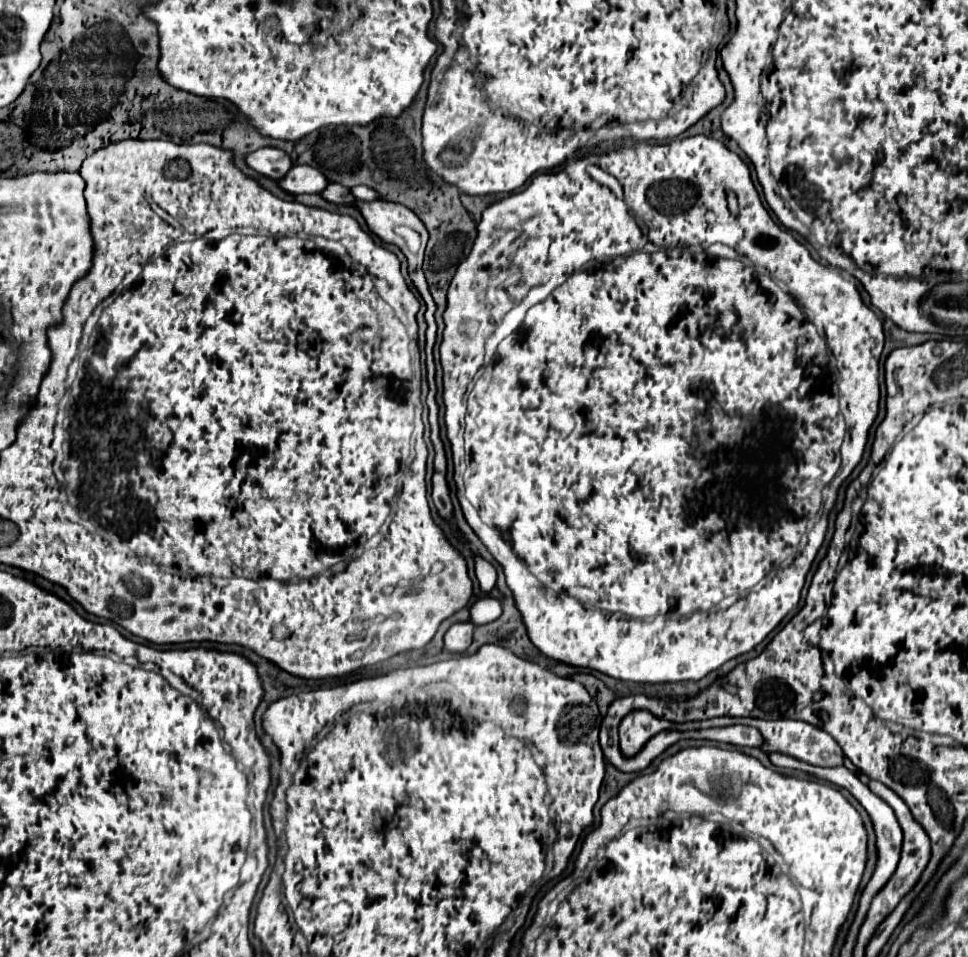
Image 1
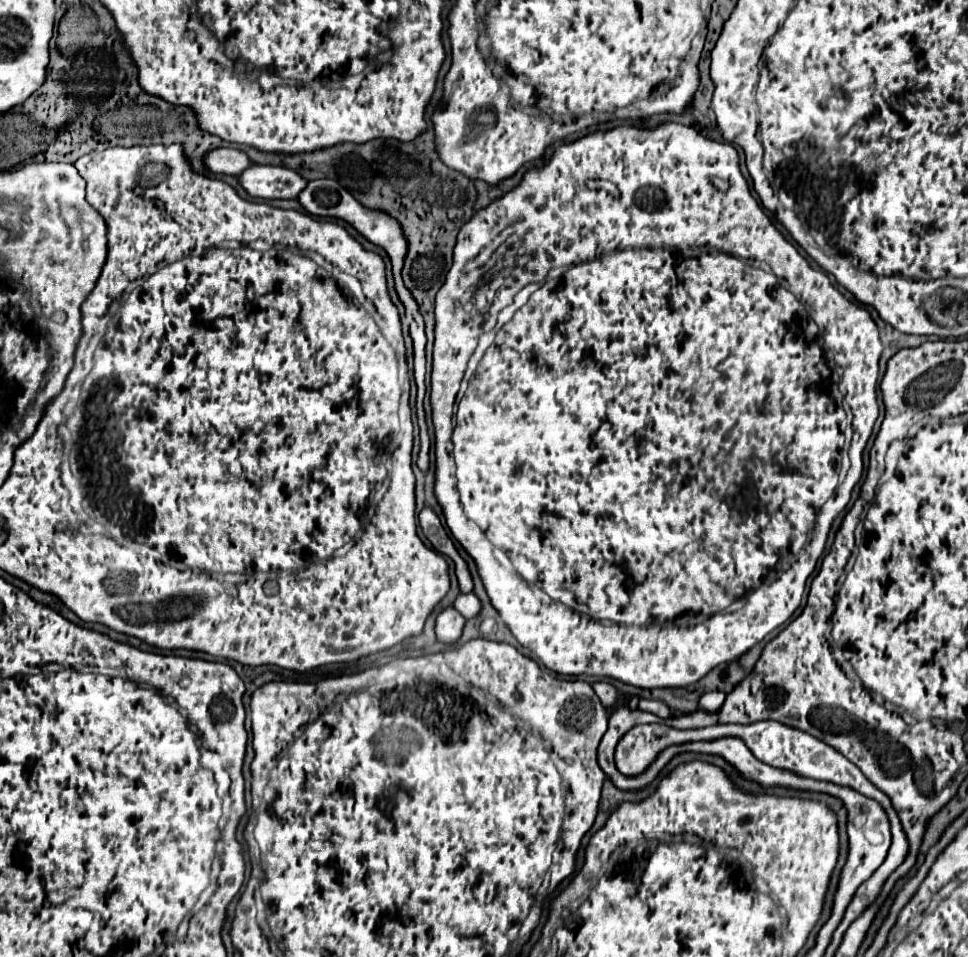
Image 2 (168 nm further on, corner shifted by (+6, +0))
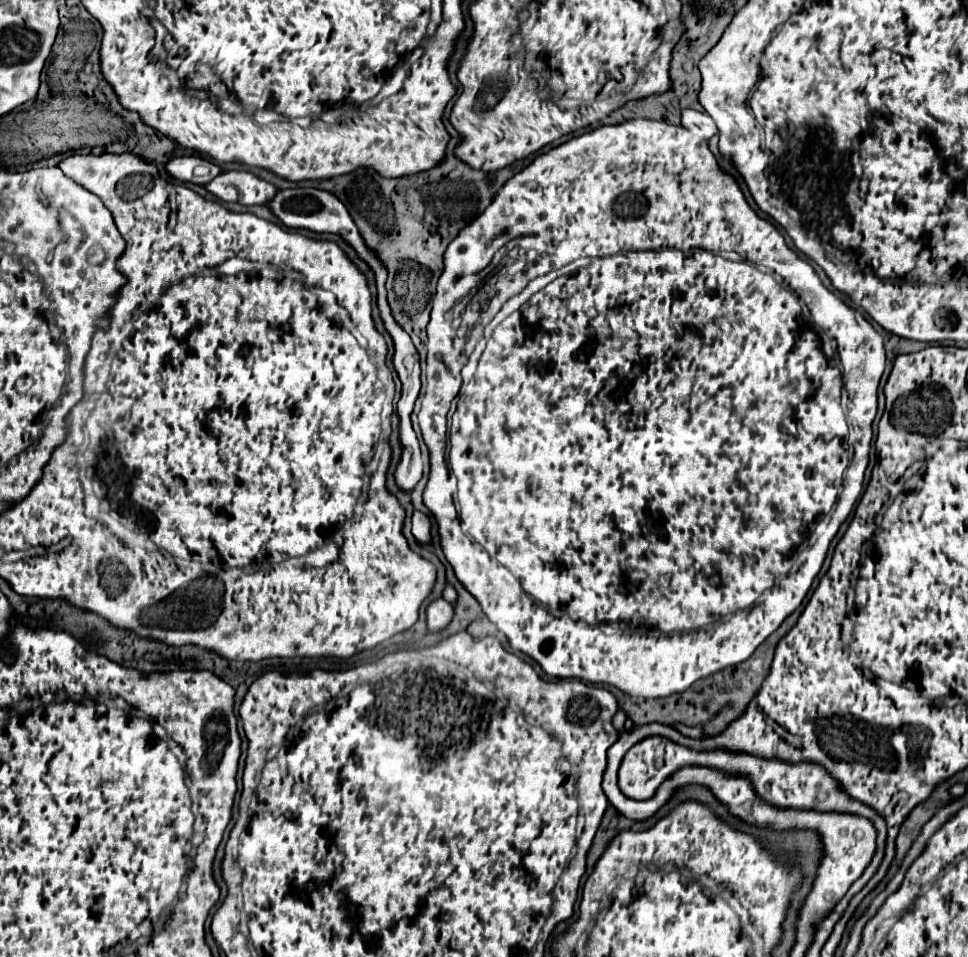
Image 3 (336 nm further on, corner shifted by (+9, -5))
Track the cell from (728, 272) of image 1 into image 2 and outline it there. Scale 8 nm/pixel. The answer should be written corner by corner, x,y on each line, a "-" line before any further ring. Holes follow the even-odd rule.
664,123
664,125
660,125
660,127
656,127
656,129
652,129
652,131
650,131
650,129
638,129
638,127
628,127
628,125
622,125
622,127
616,127
616,129
612,129
612,131
606,131
606,133
592,133
592,135
586,135
586,137
582,137
582,139
578,139
578,141
574,141
574,143
566,143
566,145
560,145
560,147
558,147
558,149
556,149
556,153
554,153
554,157
552,157
552,159
550,159
550,163
546,163
546,165
544,165
544,167
540,167
540,169
530,169
530,171
528,171
528,173
526,173
526,175
524,175
524,179
522,179
522,183
520,183
520,185
518,185
518,187
514,187
514,189
512,189
512,191
508,191
508,193
506,193
506,195
504,195
504,197
500,197
500,199
496,199
496,201
492,201
492,203
490,203
490,205
488,205
488,207
484,207
484,209
480,209
480,211
478,211
478,213
476,213
476,215
474,215
474,217
472,217
472,219
470,219
470,221
468,221
468,223
466,223
466,225
464,225
464,227
462,227
462,229
460,229
460,233
458,233
458,243
456,243
456,247
454,247
454,263
452,263
452,269
450,269
450,271
448,271
448,275
446,275
446,283
444,283
444,285
442,285
442,289
440,289
440,291
438,291
438,295
436,295
436,341
434,341
434,367
432,367
432,395
430,395
430,401
432,401
432,421
434,421
434,429
436,429
436,487
434,487
434,489
436,489
436,499
438,499
438,503
440,503
440,505
442,505
442,509
444,509
444,517
446,517
446,523
448,523
448,527
450,527
450,531
452,531
452,535
454,535
454,537
456,537
456,539
458,539
458,541
460,541
460,543
462,543
462,547
464,547
464,549
466,549
466,551
468,551
468,553
470,553
470,555
472,555
472,557
474,557
474,561
476,561
476,565
478,565
478,573
480,573
480,577
482,577
482,581
484,581
484,587
486,587
486,591
488,591
488,597
490,597
490,601
492,601
492,605
494,605
494,607
496,607
496,609
498,609
498,613
500,613
500,617
502,617
502,619
504,619
504,623
506,623
506,625
508,625
508,629
510,629
510,631
512,631
512,633
514,633
514,637
516,637
516,639
518,639
518,641
517,641
517,643
516,643
516,645
514,645
514,646
513,646
513,647
515,647
515,648
516,648
516,649
517,649
517,650
518,650
518,651
519,651
519,652
520,652
520,653
522,653
522,654
523,654
523,652
524,652
524,651
526,651
526,649
530,649
530,659
531,659
531,658
532,658
532,657
535,657
535,656
536,656
536,657
538,657
538,665
539,665
539,666
541,666
541,668
542,668
542,669
545,669
545,670
549,670
549,671
547,671
547,672
548,672
548,673
549,673
549,674
550,674
550,672
552,672
552,671
553,671
553,673
554,673
554,671
556,671
556,673
562,673
562,676
564,676
564,677
565,677
565,678
572,678
572,677
571,677
571,676
573,676
573,675
596,675
596,677
612,677
612,679
618,679
618,681
622,681
622,683
628,683
628,685
634,685
634,687
640,687
640,689
656,689
656,687
686,687
686,685
692,685
692,683
696,683
696,681
700,681
700,679
702,679
702,677
704,677
704,675
706,675
706,673
710,673
710,671
712,671
712,669
714,669
714,667
716,667
716,665
720,665
720,663
728,663
728,661
734,661
734,659
736,659
736,657
740,657
740,655
744,655
744,653
746,653
746,651
748,651
748,649
750,649
750,647
754,647
754,645
756,645
756,643
760,643
760,641
762,641
762,639
764,639
764,637
766,637
766,635
768,635
768,633
770,633
770,631
774,631
774,629
776,629
776,627
780,627
780,625
784,625
784,623
786,623
786,621
788,621
788,619
790,619
790,617
792,617
792,613
794,613
794,611
796,611
796,609
798,609
798,607
800,607
800,601
802,601
802,593
804,593
804,587
806,587
806,579
808,579
808,577
810,577
810,573
812,573
812,571
814,571
814,567
816,567
816,561
818,561
818,557
820,557
820,555
822,555
822,551
824,551
824,545
826,545
826,537
828,537
828,531
830,531
830,525
832,525
832,521
834,521
834,517
836,517
836,515
838,515
838,513
840,513
840,511
842,511
842,509
844,509
844,507
846,507
846,505
848,505
848,501
850,501
850,493
852,493
852,487
854,487
854,485
856,485
856,483
858,483
858,481
860,481
860,475
862,475
862,451
864,451
864,447
866,447
866,441
868,441
868,437
870,437
870,433
872,433
872,427
874,427
874,423
876,423
876,419
878,419
878,403
876,403
876,381
878,381
878,373
876,373
876,371
878,371
878,359
880,359
880,353
882,353
882,343
880,343
880,337
878,337
878,327
876,327
876,323
874,323
874,319
872,319
872,317
870,317
870,313
868,313
868,311
866,311
866,309
864,309
864,307
860,307
860,305
856,305
856,303
852,303
852,301
848,301
848,299
846,299
846,297
844,297
844,295
842,295
842,293
840,293
840,291
839,291
839,290
840,290
840,289
839,289
839,288
838,288
838,287
837,287
837,286
836,286
836,285
835,285
835,282
836,282
836,281
833,281
833,280
831,280
831,279
830,279
830,275
829,275
829,274
828,274
828,273
827,273
827,272
826,272
826,271
825,271
825,270
824,270
824,269
822,269
822,268
821,268
821,267
820,267
820,266
819,266
819,265
818,265
818,263
816,263
816,261
813,261
813,260
814,260
814,259
812,259
812,258
811,258
811,257
810,257
810,256
809,256
809,255
808,255
808,254
807,254
807,256
808,256
808,258
806,258
806,257
804,257
804,256
803,256
803,255
802,255
802,254
801,254
801,253
800,253
800,252
799,252
799,251
798,251
798,249
797,249
797,248
796,248
796,247
795,247
795,246
794,246
794,245
793,245
793,244
792,244
792,243
791,243
791,242
789,242
789,240
787,240
787,239
786,239
786,238
785,238
785,237
784,237
784,235
783,235
783,234
782,234
782,233
781,233
781,232
780,232
780,231
778,231
778,229
776,229
776,227
774,227
774,225
772,225
772,221
770,221
770,219
768,219
768,215
766,215
766,213
764,213
764,211
762,211
762,209
760,209
760,205
758,205
758,203
756,203
756,201
754,201
754,197
752,197
752,193
750,193
750,189
748,189
748,183
746,183
746,179
744,179
744,177
742,177
742,173
740,173
740,161
738,161
738,153
736,153
736,149
734,149
734,147
732,147
732,145
730,145
730,143
718,143
718,141
712,141
712,139
706,139
706,137
702,137
702,135
700,135
700,133
698,133
698,131
696,131
696,129
692,129
692,127
686,127
686,125
678,125
678,123
-
586,179
608,179
608,181
612,181
612,183
614,183
614,185
616,185
616,187
618,187
618,191
620,191
620,199
614,199
614,197
612,197
612,195
608,195
608,193
606,193
606,191
592,191
592,189
588,189
588,187
586,187
-
722,183
726,183
726,185
730,185
730,187
728,187
728,189
726,189
726,191
722,191
722,187
720,187
720,185
722,185
-
510,235
512,235
512,237
510,237
-
506,239
514,239
514,241
510,241
510,243
504,243
504,241
506,241
-
518,239
520,239
520,241
518,241
-
502,243
504,243
504,245
502,245
-
500,245
502,245
502,261
500,261
500,255
498,255
498,263
496,263
496,259
494,259
494,255
492,255
492,254
493,254
493,253
494,253
494,251
496,251
496,250
497,250
497,249
498,249
498,247
500,247
-
518,251
520,251
520,257
518,257
-
490,257
492,257
492,267
490,267
-
514,257
516,257
516,259
514,259
-
480,265
482,265
482,267
480,267
-
562,265
571,265
571,266
572,266
572,267
571,267
571,266
562,266
-
768,265
770,265
770,269
768,269
-
478,267
480,267
480,269
478,269
-
554,267
557,267
557,268
554,268
-
569,267
570,267
570,269
568,269
568,268
569,268
-
474,269
476,269
476,273
470,273
470,271
474,271
-
550,269
551,269
551,270
550,270
-
567,269
568,269
568,271
566,271
566,270
567,270
-
610,269
612,269
612,271
610,271
-
548,271
549,271
549,272
548,272
-
565,271
566,271
566,273
564,273
564,272
565,272
-
546,273
548,273
548,274
547,274
547,276
546,276
-
610,273
612,273
612,277
610,277
-
563,274
564,274
564,275
563,275
-
466,275
468,275
468,277
466,277
-
614,275
616,275
616,277
614,277
-
716,277
718,277
718,279
716,279
-
540,279
545,279
545,280
544,280
544,281
542,281
542,282
539,282
539,283
538,283
538,281
540,281
-
553,279
554,279
554,281
549,281
549,280
553,280
-
545,282
546,282
546,283
545,283
-
528,283
530,283
530,285
528,285
-
543,284
544,284
544,285
543,285
-
524,285
526,285
526,287
524,287
-
541,286
542,286
542,287
541,287
-
522,287
524,287
524,289
522,289
-
538,287
540,287
540,289
538,289
-
520,289
522,289
522,291
520,291
-
536,289
538,289
538,291
536,291
-
518,291
520,291
520,293
518,293
-
534,291
536,291
536,293
534,293
-
788,291
790,291
790,293
788,293
-
516,293
518,293
518,295
516,295
-
532,293
534,293
534,295
532,295
-
794,293
796,293
796,295
794,295
-
514,295
516,295
516,297
514,297
-
530,295
532,295
532,297
530,297
-
798,297
800,297
800,301
798,301
-
512,299
514,299
514,303
512,303
-
526,301
528,301
528,303
526,303
-
478,303
484,303
484,307
482,307
482,309
466,309
466,307
476,307
476,305
478,305
-
510,303
512,303
512,305
510,305
-
524,303
526,303
526,305
524,305
-
800,303
802,303
802,305
800,305
-
506,305
508,305
508,307
506,307
-
522,305
524,305
524,307
522,307
-
504,307
506,307
506,309
504,309
-
520,307
522,307
522,309
520,309
-
804,307
806,307
806,309
804,309
-
502,309
504,309
504,311
502,311
-
808,309
810,309
810,313
812,313
812,315
816,315
816,323
814,323
814,321
812,321
812,315
810,315
810,313
808,313
-
500,311
502,311
502,313
500,313
-
454,313
456,313
456,315
454,315
-
498,313
500,313
500,315
498,315
-
514,313
516,313
516,315
514,315
-
512,315
514,315
514,317
512,317
-
496,317
498,317
498,323
496,323
-
510,317
512,317
512,321
510,321
-
504,323
506,323
506,325
504,325
-
494,325
496,325
496,327
494,327
-
502,325
504,325
504,327
502,327
-
582,325
586,325
586,329
584,329
584,327
582,327
-
492,327
494,327
494,329
492,329
-
500,327
502,327
502,329
500,329
-
490,329
492,329
492,331
490,331
-
486,331
488,331
488,333
486,333
-
482,333
484,333
484,335
482,335
-
496,333
498,333
498,335
496,335
-
590,333
596,333
596,335
590,335
-
825,333
828,333
828,339
830,339
830,343
832,343
832,347
834,347
834,349
835,349
835,350
836,350
836,352
835,352
835,353
836,353
836,361
837,361
837,365
838,365
838,366
840,366
840,367
842,367
842,369
843,369
843,370
844,370
844,373
843,373
843,378
842,378
842,381
841,381
841,383
840,383
840,387
842,387
842,388
843,388
843,391
842,391
842,392
843,392
843,393
844,393
844,396
845,396
845,401
842,401
842,393
836,393
836,385
838,385
838,381
840,381
840,377
838,377
838,375
826,375
826,359
824,359
824,355
822,355
822,353
816,353
816,343
820,343
820,341
816,341
816,340
817,340
817,339
818,339
818,336
819,336
819,335
821,335
821,336
823,336
823,335
824,335
824,334
825,334
-
480,335
482,335
482,337
480,337
-
718,335
720,335
720,337
718,337
-
726,335
728,335
728,343
726,343
-
478,337
480,337
480,341
478,341
-
494,337
496,337
496,339
494,339
-
730,339
732,339
732,341
730,341
-
492,341
494,341
494,343
492,343
-
490,343
492,343
492,347
490,347
-
477,345
478,345
478,347
477,347
-
488,347
490,347
490,349
488,349
-
736,347
738,347
738,349
736,349
-
474,349
476,349
476,351
474,351
-
486,349
488,349
488,351
486,351
-
472,353
474,353
474,357
472,357
-
484,353
486,353
486,355
484,355
-
470,357
472,357
472,359
470,359
-
468,359
470,359
470,363
468,363
-
480,359
482,359
482,361
480,361
-
478,363
480,363
480,365
478,365
-
476,365
478,365
478,369
476,369
-
466,367
468,367
468,369
470,369
470,371
474,371
474,369
476,369
476,375
474,375
474,379
472,379
472,381
470,381
470,385
468,385
468,389
466,389
466,395
464,395
464,397
462,397
462,401
460,401
460,405
458,405
458,413
456,413
456,429
454,429
454,427
452,427
452,415
454,415
454,411
452,411
452,409
454,409
454,405
455,405
455,402
456,402
456,401
454,401
454,399
456,399
456,393
458,393
458,389
460,389
460,383
462,383
462,379
464,379
464,371
466,371
-
806,387
808,387
808,391
806,391
-
766,399
768,399
768,403
770,403
770,405
768,405
768,409
766,409
-
842,407
849,407
849,409
848,409
848,410
847,410
847,411
846,411
846,410
845,410
845,409
844,409
844,408
842,408
-
818,419
824,419
824,421
822,421
822,423
824,423
824,425
822,425
822,427
824,427
824,429
822,429
822,427
818,427
-
851,423
852,423
852,427
851,427
-
452,429
454,429
454,435
452,435
-
852,429
854,429
854,433
853,433
853,430
852,430
-
764,433
766,433
766,437
764,437
-
450,437
452,437
452,439
450,439
-
851,440
852,440
852,441
851,441
-
452,441
454,441
454,458
453,458
453,456
452,456
452,451
453,451
453,443
452,443
-
756,443
758,443
758,445
756,445
-
754,445
756,445
756,453
754,453
-
836,445
838,445
838,447
836,447
-
849,449
850,449
850,451
849,451
-
838,453
840,453
840,455
838,455
-
849,455
850,455
850,457
849,457
-
832,457
834,457
834,459
832,459
-
454,459
456,459
456,463
455,463
455,461
454,461
-
836,459
840,459
840,461
836,461
-
756,463
758,463
758,465
756,465
-
830,463
832,463
832,465
830,465
-
834,465
836,465
836,469
832,469
832,467
834,467
-
456,467
458,467
458,473
456,473
-
849,468
850,468
850,469
849,469
-
830,469
832,469
832,471
830,471
-
847,472
848,472
848,473
847,473
-
508,475
510,475
510,477
508,477
-
845,476
846,476
846,477
845,477
-
456,477
458,477
458,489
457,489
457,478
456,478
-
758,477
760,477
760,479
758,479
-
843,480
844,480
844,481
843,481
-
514,481
516,481
516,483
514,483
-
841,482
842,482
842,483
841,483
-
839,484
840,484
840,489
837,489
837,487
838,487
838,485
839,485
-
835,492
836,492
836,494
835,494
835,495
836,495
836,497
834,497
834,493
835,493
-
459,493
460,493
460,497
459,497
-
736,493
738,493
738,497
736,497
-
732,497
734,497
734,499
732,499
-
826,499
827,499
827,500
826,500
-
460,501
462,501
462,503
461,503
461,508
463,508
463,511
462,511
462,509
460,509
-
728,501
732,501
732,503
730,503
730,505
728,505
-
463,505
464,505
464,507
463,507
-
822,505
824,505
824,509
822,509
-
816,509
818,509
818,510
816,510
-
819,510
820,510
820,513
818,513
818,512
819,512
-
752,511
754,511
754,513
752,513
-
464,513
466,513
466,517
464,517
-
468,519
472,519
472,521
474,521
474,523
476,523
476,525
478,525
478,527
480,527
480,529
482,529
482,531
484,531
484,533
486,533
486,537
484,537
484,533
480,533
480,529
476,529
476,525
472,525
472,521
468,521
-
810,519
811,519
811,520
812,520
812,519
814,519
814,521
811,521
811,522
810,522
-
790,529
792,529
792,531
790,531
-
486,539
490,539
490,541
492,541
492,543
494,543
494,545
492,545
492,543
486,543
-
496,547
500,547
500,549
496,549
-
508,559
510,559
510,561
512,561
512,563
510,563
510,561
508,561
-
512,565
514,565
514,569
512,569
-
516,571
518,571
518,573
520,573
520,575
518,575
518,573
516,573
-
522,577
524,577
524,579
522,579
-
760,583
762,583
762,585
760,585
-
756,585
760,585
760,587
756,587
-
726,589
728,589
728,593
724,593
724,591
726,591
-
522,645
524,645
524,647
523,647
523,646
522,646
-
525,647
526,647
526,648
525,648
-
522,649
523,649
523,652
522,652
-
539,659
540,659
540,660
539,660
-
541,661
542,661
542,663
544,663
544,665
546,665
546,666
544,666
544,665
543,665
543,664
542,664
542,663
541,663
-
547,667
548,667
548,668
547,668
-
550,669
552,669
552,670
550,670
-
567,675
569,675
569,676
567,676

